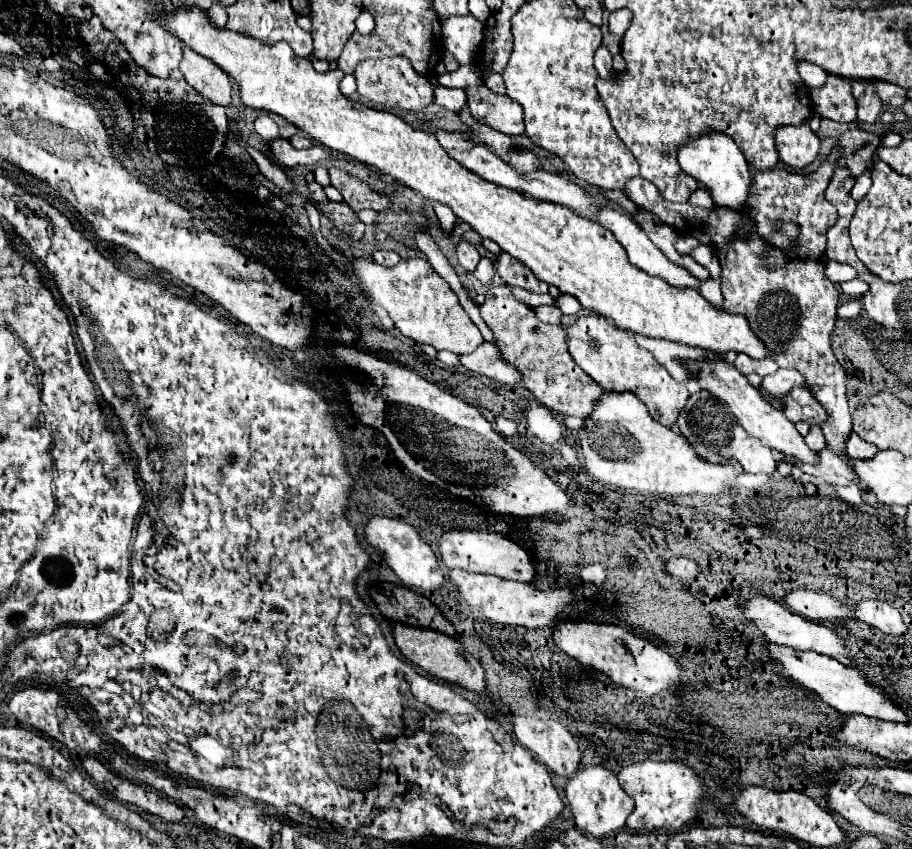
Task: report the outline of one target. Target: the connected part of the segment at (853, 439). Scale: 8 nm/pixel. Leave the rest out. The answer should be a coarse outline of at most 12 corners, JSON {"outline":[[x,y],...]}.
{"outline":[[856,433],[848,439],[848,455],[872,459],[878,449]]}

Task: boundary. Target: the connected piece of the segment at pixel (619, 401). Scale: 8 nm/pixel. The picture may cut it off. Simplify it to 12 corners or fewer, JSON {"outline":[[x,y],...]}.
{"outline":[[634,393],[578,431],[588,473],[652,495],[720,495],[744,471],[702,461]]}

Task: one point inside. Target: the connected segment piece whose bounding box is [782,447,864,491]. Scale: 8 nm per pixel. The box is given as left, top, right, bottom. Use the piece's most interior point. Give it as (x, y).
(829, 468)

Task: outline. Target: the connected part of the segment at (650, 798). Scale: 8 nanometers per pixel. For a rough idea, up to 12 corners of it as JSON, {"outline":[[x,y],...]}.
{"outline":[[676,761],[624,767],[634,831],[678,831],[708,791]]}

